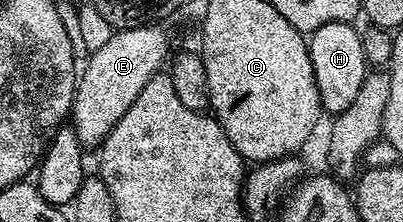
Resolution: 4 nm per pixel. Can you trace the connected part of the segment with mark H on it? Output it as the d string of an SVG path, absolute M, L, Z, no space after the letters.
M352 22L322 24L322 28L315 30L307 39L310 64L314 64L314 80L320 93L320 104L332 116L350 108L350 103L358 96L358 88L362 88L364 75L370 70L367 60L362 56L361 31L354 27Z

